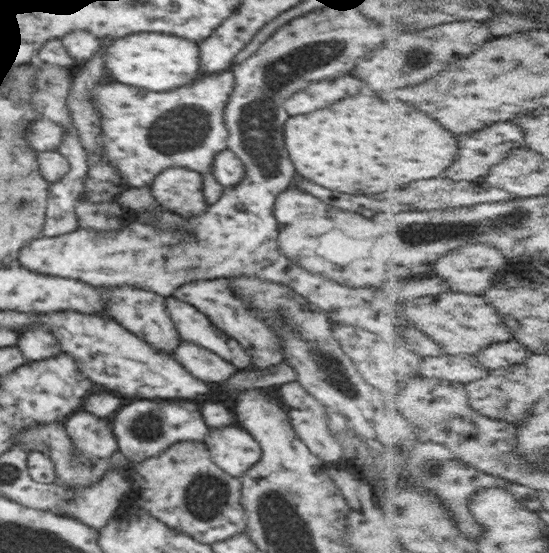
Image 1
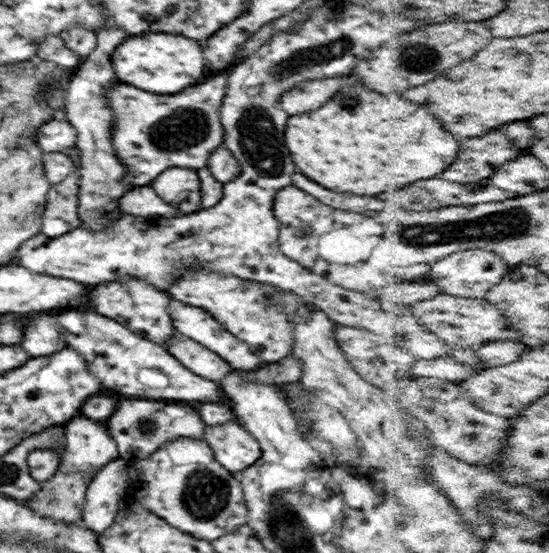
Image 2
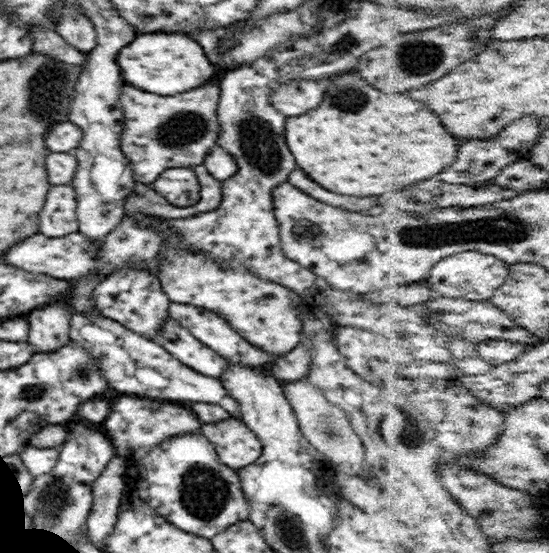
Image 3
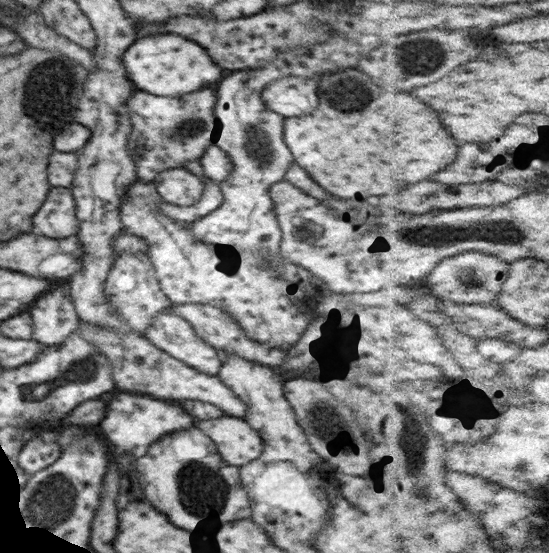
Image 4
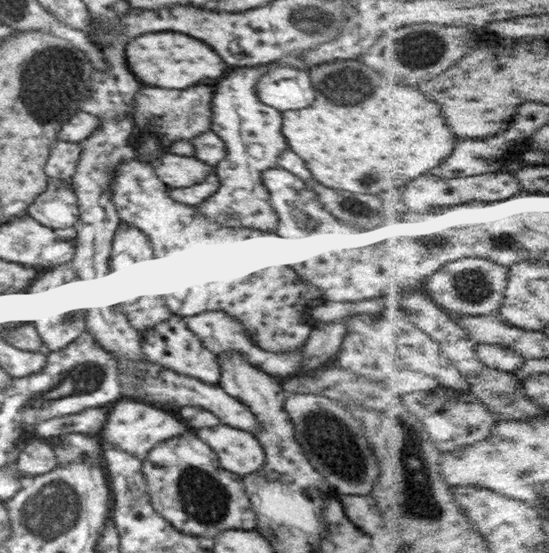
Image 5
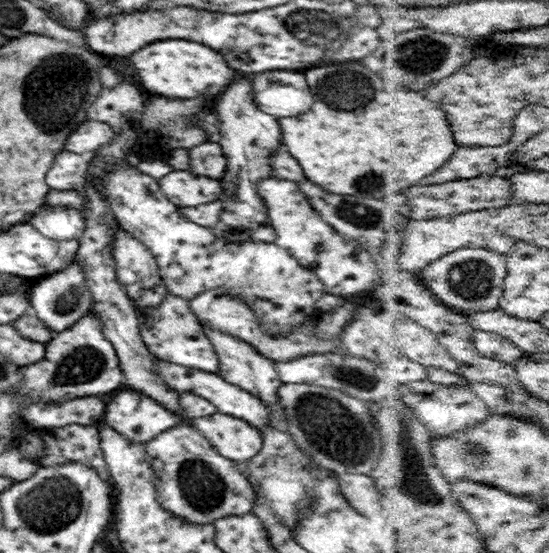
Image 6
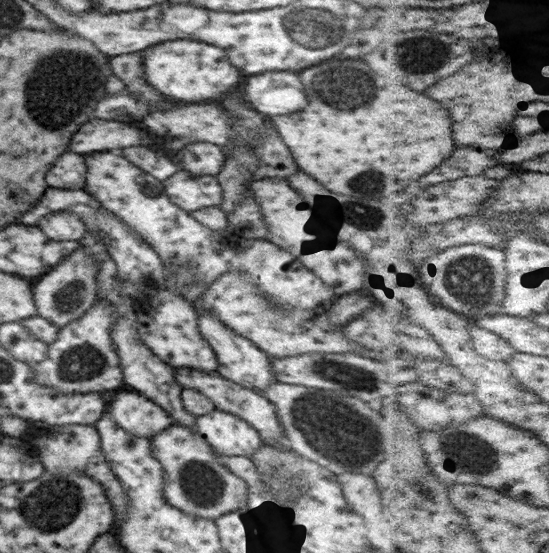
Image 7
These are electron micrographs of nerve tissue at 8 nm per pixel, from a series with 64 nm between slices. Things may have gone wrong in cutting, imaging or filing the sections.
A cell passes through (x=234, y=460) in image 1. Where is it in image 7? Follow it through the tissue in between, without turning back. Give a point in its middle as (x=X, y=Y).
(x=230, y=435)

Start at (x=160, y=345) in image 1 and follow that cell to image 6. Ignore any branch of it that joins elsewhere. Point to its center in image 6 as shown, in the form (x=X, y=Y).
(x=136, y=268)

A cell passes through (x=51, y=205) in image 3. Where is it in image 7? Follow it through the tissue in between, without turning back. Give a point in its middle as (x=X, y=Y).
(x=64, y=226)

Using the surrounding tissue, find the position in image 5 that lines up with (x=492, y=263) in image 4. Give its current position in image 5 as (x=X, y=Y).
(x=493, y=270)

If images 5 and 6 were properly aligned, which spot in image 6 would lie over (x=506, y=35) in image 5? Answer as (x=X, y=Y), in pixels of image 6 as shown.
(x=507, y=42)

